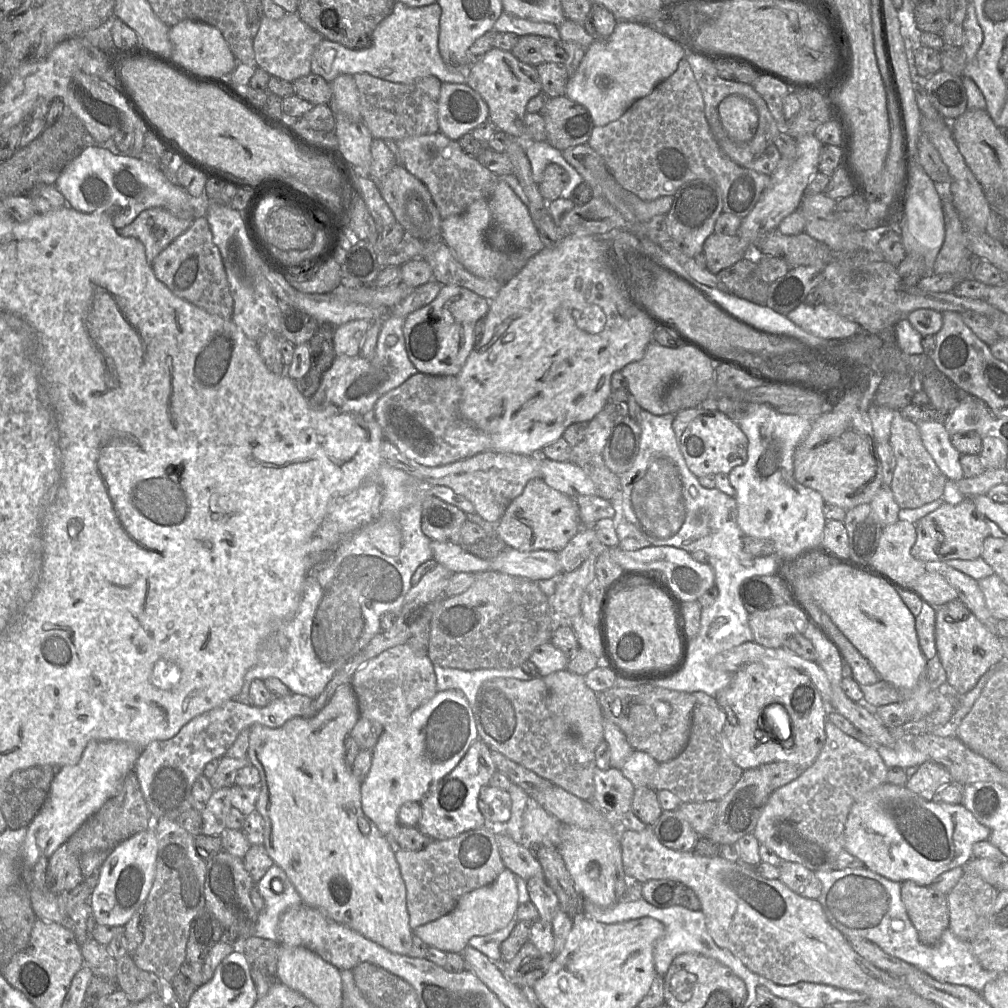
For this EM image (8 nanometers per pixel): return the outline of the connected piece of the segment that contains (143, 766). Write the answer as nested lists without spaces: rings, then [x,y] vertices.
[[[290,693],[287,696],[276,697],[268,706],[257,707],[237,700],[229,700],[222,706],[203,713],[185,724],[171,739],[154,740],[141,750],[135,765],[135,775],[154,820],[169,818],[178,820],[179,816],[192,807],[192,787],[197,778],[203,775],[207,763],[213,759],[225,756],[227,750],[233,745],[238,735],[245,729],[250,729],[255,724],[261,724],[270,728],[278,728],[294,717],[299,717],[307,711],[313,699],[298,693]]]

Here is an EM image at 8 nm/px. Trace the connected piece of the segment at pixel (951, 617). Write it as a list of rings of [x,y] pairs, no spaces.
[[[959,599],[936,608],[935,644],[947,682],[964,695],[1004,657],[1004,640],[985,626]]]

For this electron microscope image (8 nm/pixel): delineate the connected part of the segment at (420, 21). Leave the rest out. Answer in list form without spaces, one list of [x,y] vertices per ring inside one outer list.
[[[396,1],[392,12],[374,29],[372,44],[366,49],[350,49],[323,38],[311,61],[311,73],[323,77],[329,84],[339,75],[368,73],[394,82],[412,83],[426,76],[435,76],[440,82],[466,83],[466,70],[448,68],[438,49],[441,8],[437,2],[422,7],[409,7]]]

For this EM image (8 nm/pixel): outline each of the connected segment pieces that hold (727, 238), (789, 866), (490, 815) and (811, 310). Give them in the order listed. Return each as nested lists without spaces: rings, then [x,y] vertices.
[[[712,233],[703,245],[706,268],[713,274],[732,266],[745,257],[744,242],[735,235]]]
[[[785,861],[781,863],[779,869],[779,880],[796,894],[814,900],[821,896],[823,886],[814,871],[800,863]]]
[[[484,787],[478,798],[478,808],[490,824],[507,823],[511,817],[511,798],[508,791]]]
[[[801,303],[786,316],[802,330],[831,341],[843,341],[863,330],[859,324],[840,316],[823,303],[816,306]]]

